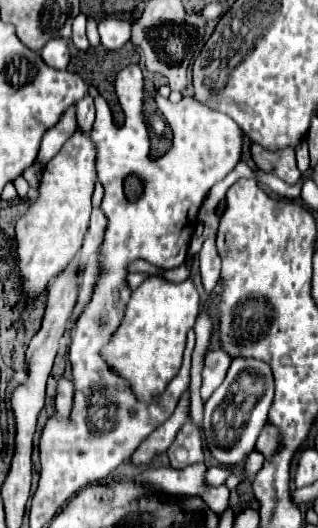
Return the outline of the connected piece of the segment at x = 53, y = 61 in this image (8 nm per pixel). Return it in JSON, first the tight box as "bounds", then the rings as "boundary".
{"bounds":[40,40,70,70],"boundary":[[[50,40],[42,50],[40,50],[42,60],[56,70],[66,70],[68,60],[70,60],[70,52],[68,52],[68,44],[64,40]]]}

